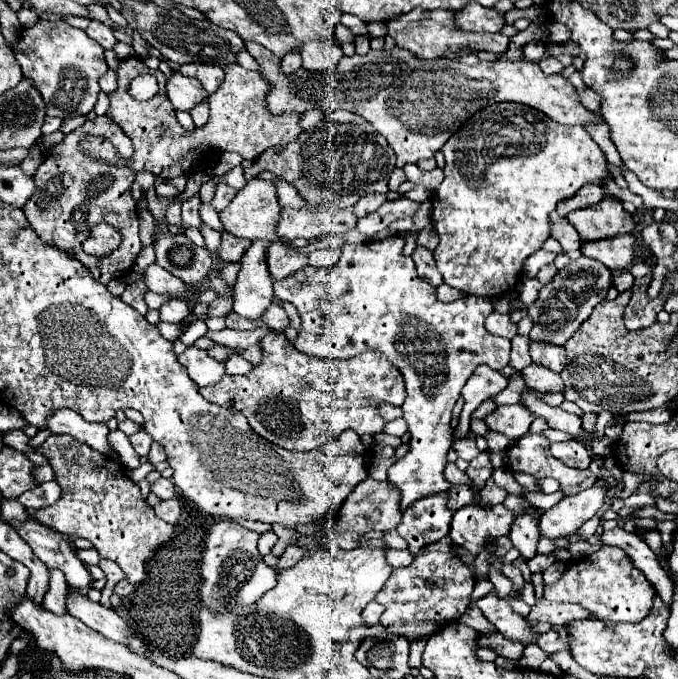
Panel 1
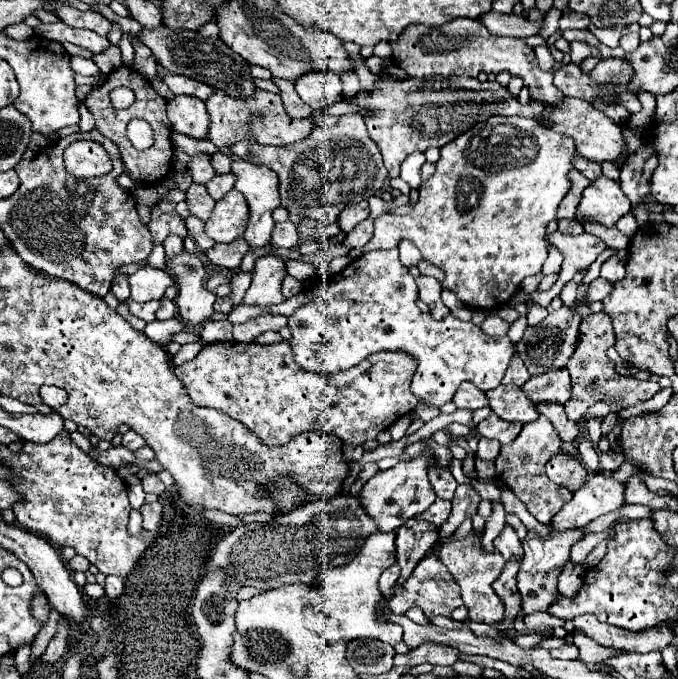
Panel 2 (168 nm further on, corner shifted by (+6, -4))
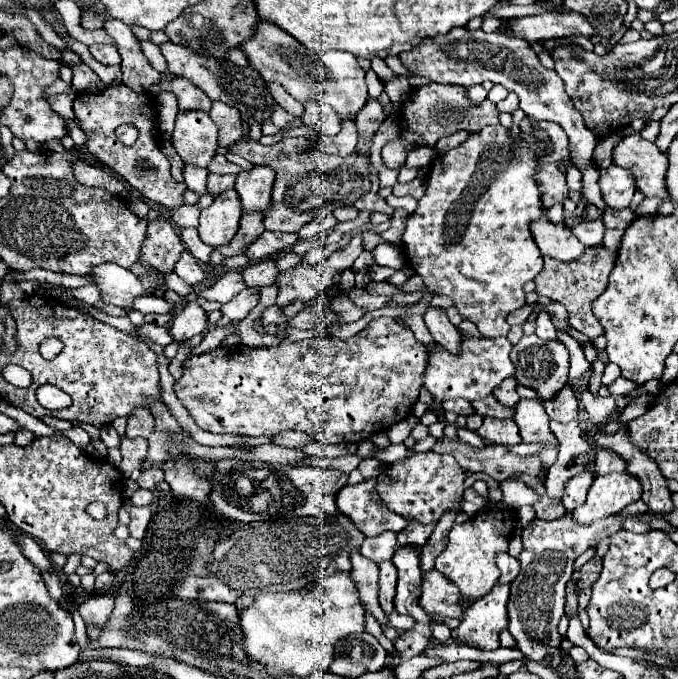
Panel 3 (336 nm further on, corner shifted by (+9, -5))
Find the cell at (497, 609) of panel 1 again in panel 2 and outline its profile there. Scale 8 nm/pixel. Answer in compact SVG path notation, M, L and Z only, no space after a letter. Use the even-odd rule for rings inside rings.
M470 535L470 537L462 539L462 541L444 543L434 553L440 557L440 561L448 567L448 571L452 573L452 577L460 585L464 605L468 607L468 617L472 621L478 621L478 623L500 625L502 615L504 615L504 605L500 603L500 597L496 595L496 591L492 591L492 583L496 581L496 577L504 569L504 557L496 555L496 553L492 553L492 555L482 553L480 539L476 539L474 535Z

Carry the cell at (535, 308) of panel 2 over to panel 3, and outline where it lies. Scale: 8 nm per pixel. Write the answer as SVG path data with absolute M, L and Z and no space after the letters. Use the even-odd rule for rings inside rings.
M539 312L539 318L537 318L537 332L541 340L559 340L557 338L557 330L553 328L551 324L551 318L547 312Z

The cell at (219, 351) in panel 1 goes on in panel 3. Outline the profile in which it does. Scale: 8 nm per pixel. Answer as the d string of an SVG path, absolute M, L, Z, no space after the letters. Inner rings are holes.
M377 318L375 322L370 322L367 326L367 332L361 330L359 334L355 334L349 340L337 340L337 338L311 338L311 340L299 340L299 342L281 342L275 348L249 348L243 344L231 346L231 348L217 348L209 354L201 354L201 356L191 356L187 358L187 366L183 370L183 376L175 382L175 394L177 398L183 402L183 406L191 412L193 420L197 422L197 426L201 430L207 432L215 432L215 434L243 434L243 436L275 436L277 432L285 432L285 430L299 430L305 432L309 436L313 436L317 442L321 444L339 444L339 442L359 442L359 440L367 440L373 434L379 432L387 432L391 424L401 422L407 418L407 414L411 412L413 404L419 398L419 390L421 390L421 380L423 380L423 372L427 368L427 348L417 342L417 338L413 336L413 332L409 328L399 326L395 320L391 318Z

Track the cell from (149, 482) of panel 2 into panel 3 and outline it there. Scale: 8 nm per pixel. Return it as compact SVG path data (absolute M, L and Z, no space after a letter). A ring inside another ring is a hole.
M149 468L149 470L143 470L141 476L137 478L137 484L141 488L147 488L147 490L153 490L155 484L159 484L163 480L163 470L161 468Z

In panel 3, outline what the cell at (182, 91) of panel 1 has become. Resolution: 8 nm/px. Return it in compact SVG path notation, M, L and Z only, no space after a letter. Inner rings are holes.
M179 112L171 142L183 162L207 168L219 148L217 132L219 130L209 114Z

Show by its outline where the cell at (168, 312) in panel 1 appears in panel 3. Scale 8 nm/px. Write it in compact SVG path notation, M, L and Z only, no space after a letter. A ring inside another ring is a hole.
M145 294L145 296L137 296L137 300L133 300L131 308L139 310L143 314L153 314L153 312L165 314L165 312L173 310L173 304L167 302L167 300L163 300L163 298L157 298L153 294Z

